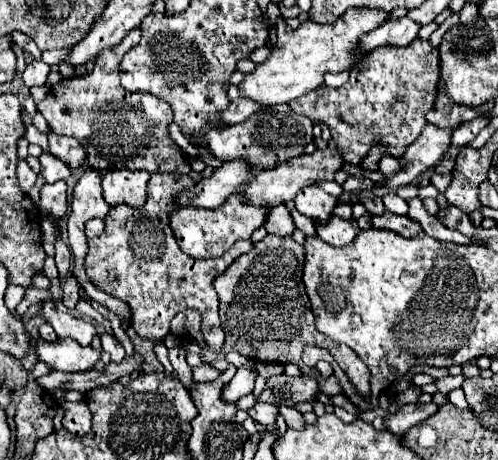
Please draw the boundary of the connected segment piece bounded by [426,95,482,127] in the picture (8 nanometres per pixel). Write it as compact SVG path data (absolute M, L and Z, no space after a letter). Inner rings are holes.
M438 95L436 103L434 103L434 109L428 111L426 119L434 125L444 125L444 127L454 127L454 123L462 123L462 121L470 121L474 117L478 117L482 113L470 109L470 107L464 107L464 105L458 105L454 101L450 101L446 95Z

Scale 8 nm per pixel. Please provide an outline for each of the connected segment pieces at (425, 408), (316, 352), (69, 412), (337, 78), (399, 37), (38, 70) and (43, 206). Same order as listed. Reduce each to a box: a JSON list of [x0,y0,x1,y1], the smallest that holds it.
[[384,403,436,435],[302,347,334,367],[62,401,90,437],[324,71,350,89],[360,17,420,52],[22,61,50,87],[38,181,68,217]]

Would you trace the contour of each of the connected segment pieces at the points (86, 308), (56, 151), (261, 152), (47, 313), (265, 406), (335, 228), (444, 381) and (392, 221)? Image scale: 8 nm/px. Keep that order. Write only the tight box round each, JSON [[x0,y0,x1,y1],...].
[[75,299,114,335],[48,133,86,169],[204,105,312,169],[38,301,96,347],[248,401,278,429],[316,217,360,247],[434,375,464,395],[372,211,422,239]]

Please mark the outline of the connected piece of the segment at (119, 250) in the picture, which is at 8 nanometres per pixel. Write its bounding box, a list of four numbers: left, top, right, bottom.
[84,173,252,351]

